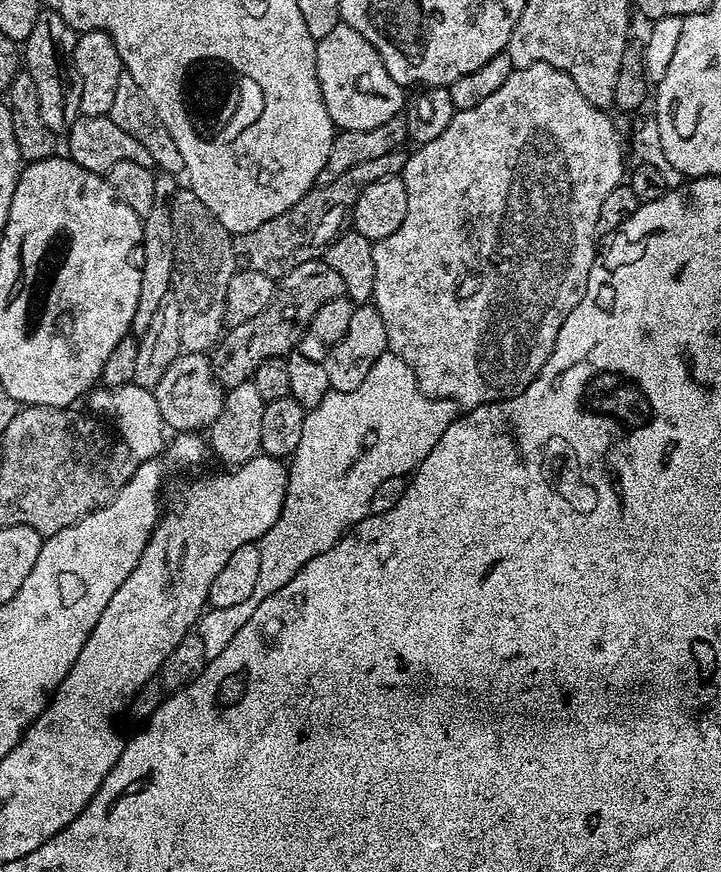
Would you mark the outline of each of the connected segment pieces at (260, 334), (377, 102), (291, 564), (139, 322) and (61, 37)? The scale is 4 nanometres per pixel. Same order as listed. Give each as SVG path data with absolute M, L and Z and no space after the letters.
M323 258L294 266L294 270L290 270L290 274L279 281L270 306L266 306L262 314L250 318L250 322L231 325L221 335L219 344L211 349L212 373L220 387L227 390L249 383L262 362L287 357L289 350L309 331L314 314L318 314L319 308L325 302L330 302L330 298L343 295L341 276L335 270L330 270Z
M341 22L326 38L317 40L316 73L326 102L326 114L330 114L340 132L374 130L374 126L382 126L401 115L406 107L405 85L394 82L394 78L386 74L378 50L349 24Z
M391 350L382 353L378 362L374 362L374 366L370 366L370 374L366 374L362 386L357 386L356 389L349 392L329 390L326 398L322 398L322 402L318 402L318 406L307 409L302 422L302 439L293 450L290 463L287 465L288 485L286 486L286 498L282 502L282 514L278 514L278 522L274 522L274 526L270 526L270 530L266 530L266 534L258 542L262 558L262 567L258 570L258 583L254 585L254 590L250 594L250 598L246 598L246 602L238 602L234 606L222 606L221 608L209 607L198 621L198 634L202 638L202 646L206 646L208 657L222 654L222 650L226 650L226 646L230 646L234 634L238 634L238 630L242 630L242 626L246 626L246 622L250 622L250 614L254 614L254 610L258 610L258 606L262 602L266 602L266 598L270 598L270 594L282 590L282 586L286 586L286 582L290 582L290 578L294 578L294 574L298 574L298 570L302 570L302 566L306 566L306 562L310 562L310 558L318 558L318 554L333 548L343 536L356 527L359 520L364 520L370 515L372 511L370 498L374 498L374 490L378 490L378 486L382 486L382 482L386 482L386 478L407 477L409 474L415 473L418 465L426 458L426 454L430 454L430 450L434 450L438 438L442 438L442 434L446 434L448 427L455 422L457 415L458 405L456 403L452 400L437 400L436 397L425 394L418 386L410 366L406 366L406 362L402 362L402 358L398 358Z
M157 171L154 178L154 207L150 214L142 218L142 252L144 264L139 265L140 285L138 286L138 310L130 329L131 335L139 338L146 334L146 326L154 319L158 306L162 306L164 297L172 290L172 263L174 262L174 222L172 221L172 197L178 191L177 177L170 172Z
M41 10L34 22L34 30L30 30L28 39L22 48L22 60L30 78L34 78L34 86L38 86L38 102L42 110L42 122L50 131L57 134L66 134L72 129L76 117L80 115L82 102L82 78L78 78L78 70L74 66L74 46L78 32L71 28L56 12Z

